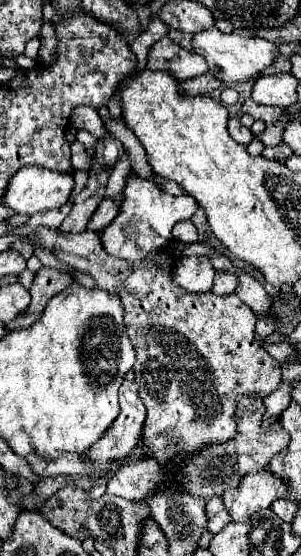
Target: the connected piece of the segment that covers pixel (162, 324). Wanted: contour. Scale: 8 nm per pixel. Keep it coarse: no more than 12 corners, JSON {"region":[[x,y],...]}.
{"region":[[32,231],[118,293],[144,457],[170,471],[234,437],[278,387],[236,293],[108,255],[100,233]]}

